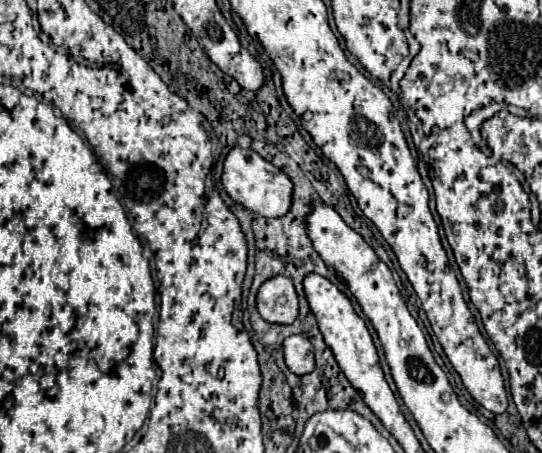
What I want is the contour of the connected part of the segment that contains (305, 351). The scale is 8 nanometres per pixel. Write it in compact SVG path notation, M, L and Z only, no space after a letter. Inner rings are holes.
M288 336L284 340L284 360L296 376L310 374L316 368L312 344L306 336Z

